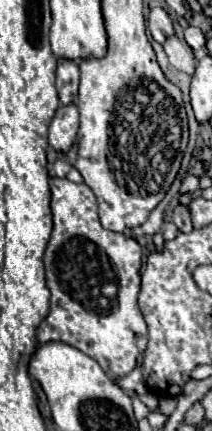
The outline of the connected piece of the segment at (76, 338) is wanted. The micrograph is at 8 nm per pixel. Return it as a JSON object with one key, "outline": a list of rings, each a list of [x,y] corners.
{"outline":[[[51,178],[49,186],[53,232],[43,262],[47,288],[51,290],[51,310],[37,328],[37,340],[41,344],[65,342],[85,352],[115,380],[137,366],[147,346],[147,324],[137,306],[143,248],[137,240],[101,226],[96,197],[87,184]]]}

